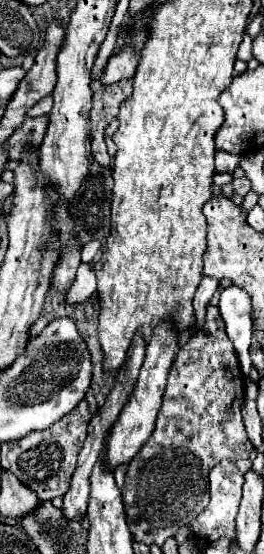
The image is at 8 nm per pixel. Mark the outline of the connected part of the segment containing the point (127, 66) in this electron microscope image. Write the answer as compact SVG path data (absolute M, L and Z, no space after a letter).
M125 45L121 51L117 51L109 57L99 81L105 83L105 85L111 85L111 83L119 83L121 79L133 79L137 61L139 59L137 59L135 49Z

